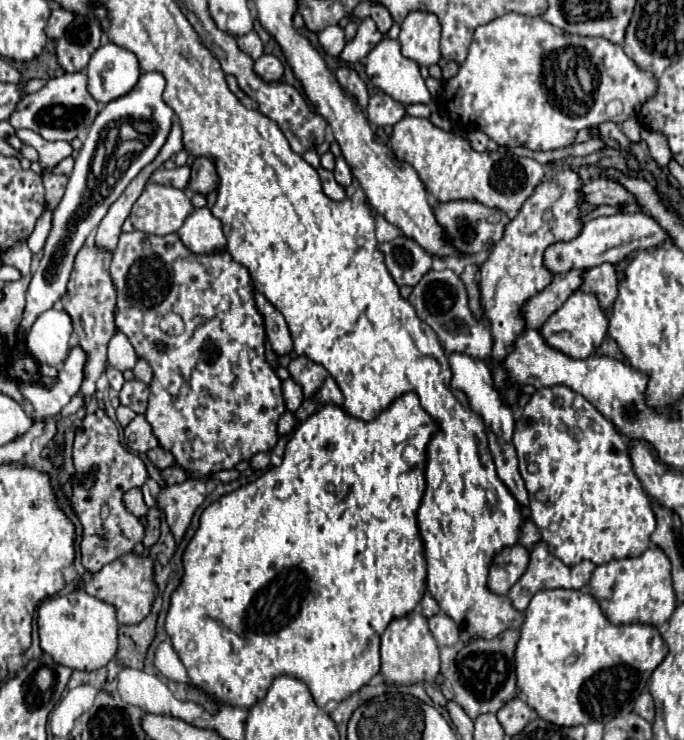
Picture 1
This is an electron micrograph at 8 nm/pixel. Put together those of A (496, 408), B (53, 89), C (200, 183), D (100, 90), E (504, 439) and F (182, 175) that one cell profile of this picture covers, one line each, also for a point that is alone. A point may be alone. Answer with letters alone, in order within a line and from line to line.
A E
B
C
D
F

